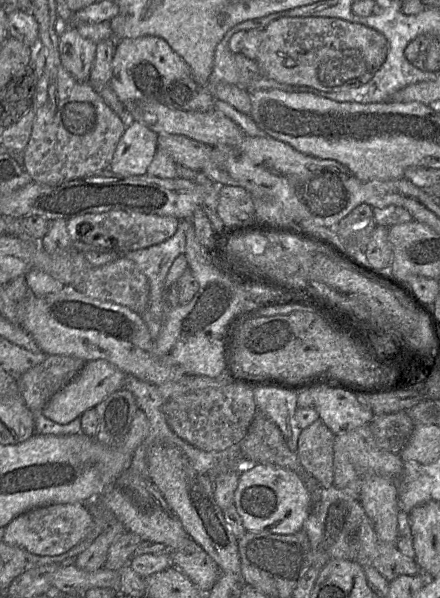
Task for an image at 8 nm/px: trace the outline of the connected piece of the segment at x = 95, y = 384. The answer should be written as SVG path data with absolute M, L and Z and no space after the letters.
M96 359L90 361L86 363L75 379L48 401L42 412L47 418L56 423L69 423L77 417L81 417L86 410L95 408L109 395L122 388L127 376L127 374L107 360Z

